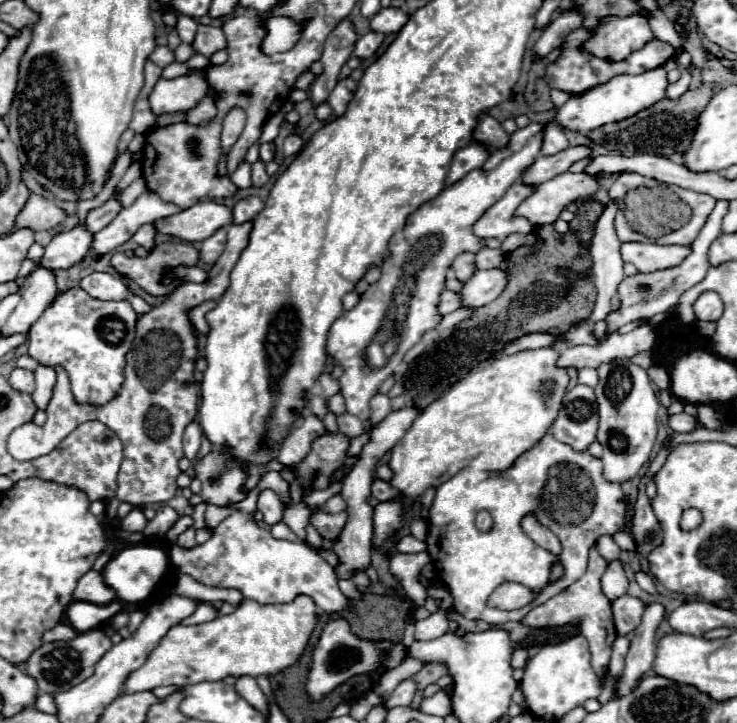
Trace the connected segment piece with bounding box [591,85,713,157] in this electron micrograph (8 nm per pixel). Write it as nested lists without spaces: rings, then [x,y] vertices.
[[[705,85],[685,91],[679,99],[665,97],[657,101],[655,105],[639,111],[633,117],[595,129],[591,133],[591,143],[605,145],[607,149],[615,149],[615,151],[637,151],[637,153],[651,153],[651,155],[663,155],[663,157],[671,157],[673,153],[683,153],[691,145],[697,119],[707,107],[707,103],[711,101],[711,97],[713,97],[713,89]]]

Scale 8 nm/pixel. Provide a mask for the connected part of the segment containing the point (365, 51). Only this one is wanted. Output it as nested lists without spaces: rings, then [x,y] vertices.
[[[377,31],[365,33],[365,35],[359,37],[357,43],[355,43],[355,55],[357,55],[359,59],[369,59],[369,57],[373,57],[375,51],[379,49],[379,45],[383,43],[383,39],[385,39],[383,33],[377,33]]]

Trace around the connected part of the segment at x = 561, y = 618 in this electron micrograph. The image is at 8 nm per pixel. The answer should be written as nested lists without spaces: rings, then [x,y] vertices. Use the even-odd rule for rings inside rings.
[[[593,547],[591,553],[589,553],[587,573],[581,579],[577,579],[573,585],[569,585],[565,591],[561,591],[559,595],[551,597],[543,605],[533,607],[523,619],[523,623],[529,625],[529,627],[555,627],[555,625],[565,625],[565,623],[579,623],[581,635],[589,641],[591,667],[595,669],[595,673],[599,677],[603,675],[603,671],[609,665],[611,647],[613,647],[613,641],[617,637],[617,631],[615,631],[615,625],[613,625],[613,615],[611,615],[611,601],[601,591],[601,577],[605,573],[605,569],[607,569],[607,561]]]

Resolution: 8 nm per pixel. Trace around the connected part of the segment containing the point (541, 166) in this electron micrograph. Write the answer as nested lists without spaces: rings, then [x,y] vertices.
[[[577,145],[577,147],[569,147],[557,155],[551,157],[543,157],[539,155],[537,161],[523,173],[521,181],[531,183],[531,185],[541,185],[553,177],[557,177],[559,173],[565,173],[575,161],[589,157],[591,155],[591,147],[589,145]]]

